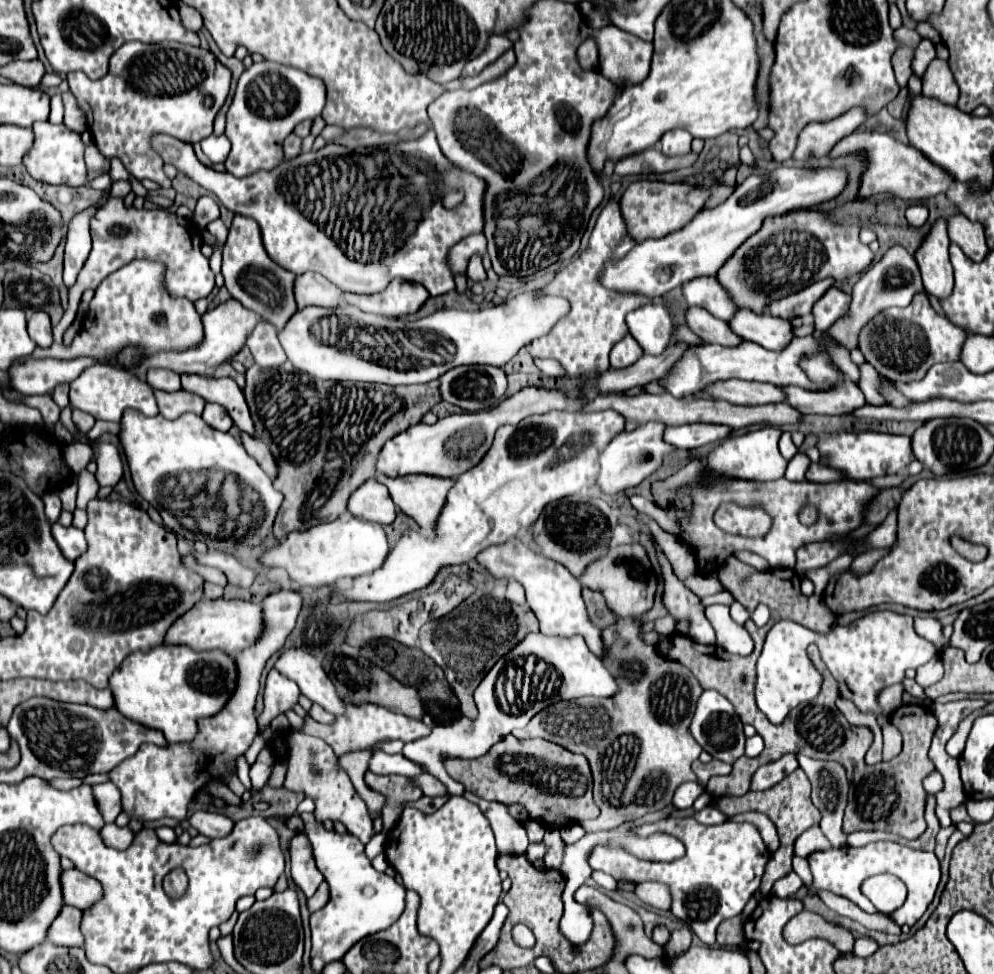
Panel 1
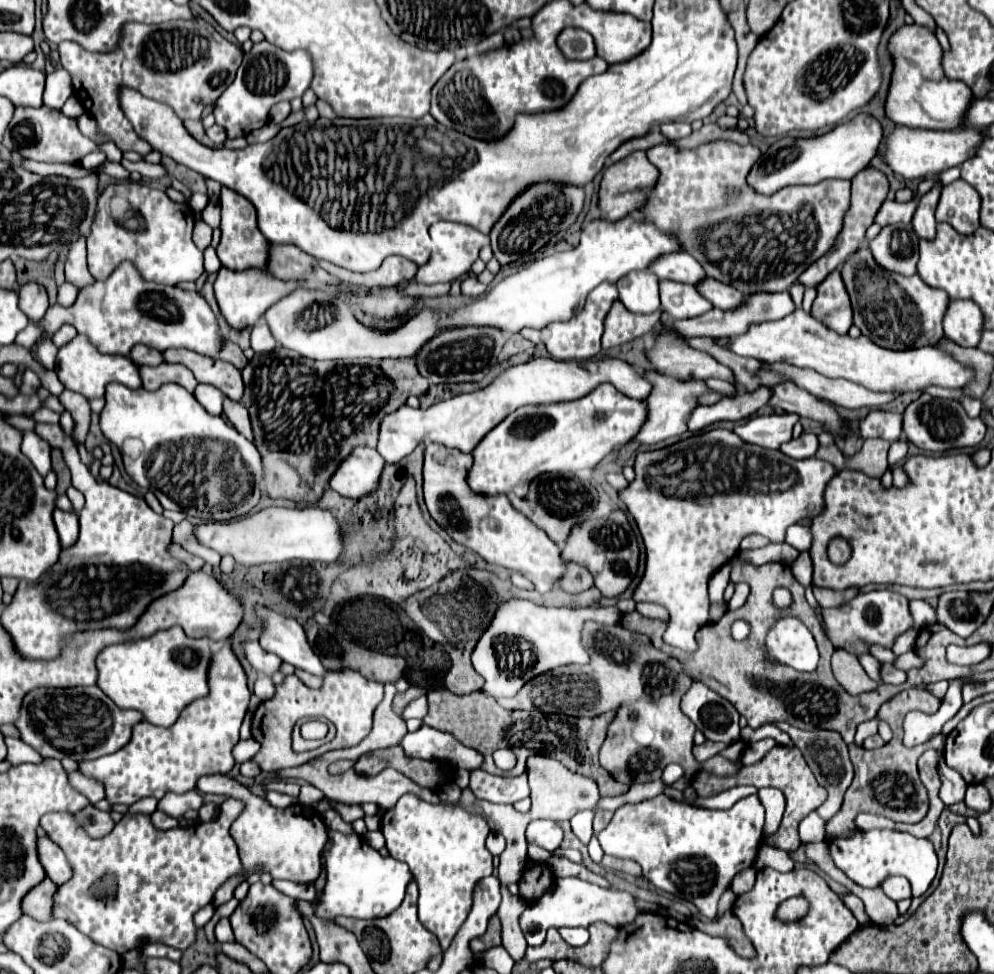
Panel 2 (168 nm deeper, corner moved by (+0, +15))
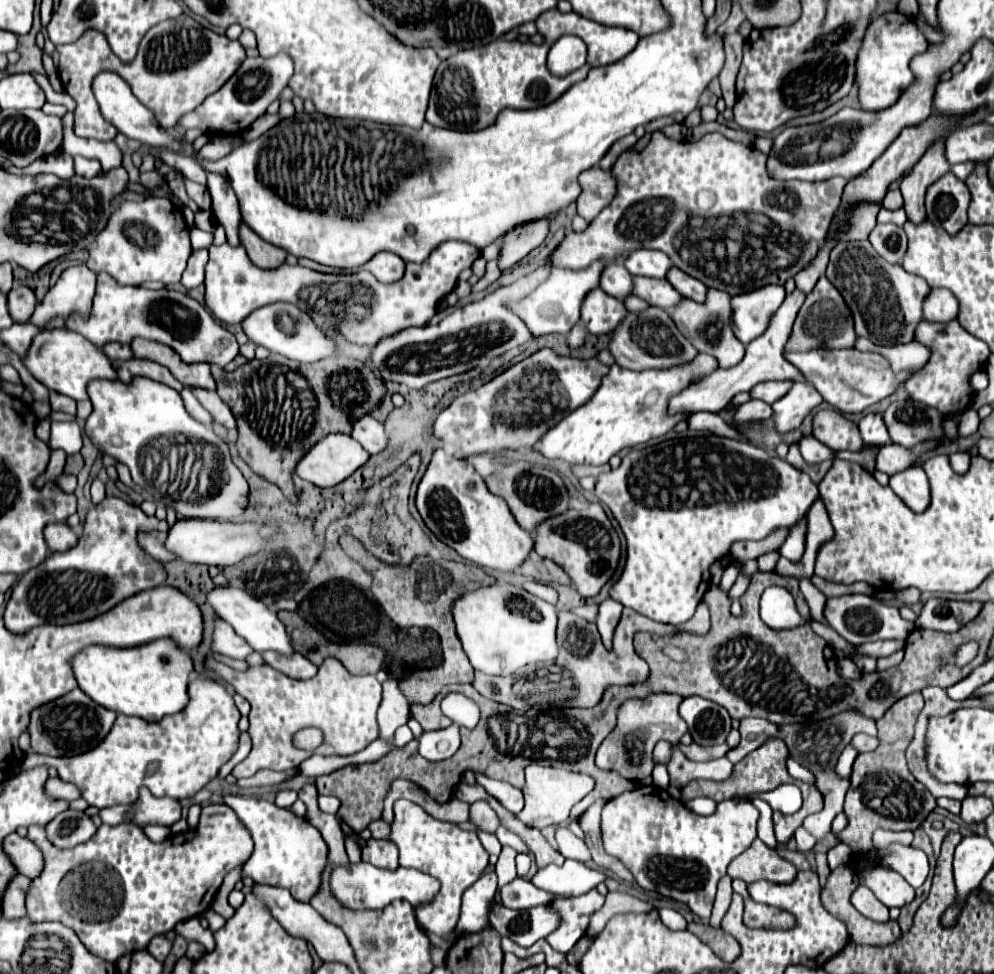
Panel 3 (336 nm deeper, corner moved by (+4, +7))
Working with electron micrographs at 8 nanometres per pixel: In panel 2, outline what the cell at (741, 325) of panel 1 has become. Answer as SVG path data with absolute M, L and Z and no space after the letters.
M715 279L701 281L701 285L697 285L697 289L707 301L711 301L721 311L733 311L733 309L745 305L745 301L747 301L747 297L743 293L737 293L737 289L733 289L731 285L725 285Z

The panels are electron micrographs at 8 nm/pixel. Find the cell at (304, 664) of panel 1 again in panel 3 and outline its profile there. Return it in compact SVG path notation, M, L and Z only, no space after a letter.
M215 587L207 593L207 603L215 609L215 613L227 621L237 635L241 635L255 651L267 651L267 649L275 649L277 653L283 655L291 655L293 647L289 643L289 635L283 627L283 623L277 619L277 613L271 611L263 601L259 601L257 597L249 595L247 591L239 589L239 587Z

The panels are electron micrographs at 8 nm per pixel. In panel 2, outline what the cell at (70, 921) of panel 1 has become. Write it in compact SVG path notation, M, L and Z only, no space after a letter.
M45 879L41 885L31 889L23 899L23 913L37 921L51 921L53 919L53 895L57 893L57 885Z

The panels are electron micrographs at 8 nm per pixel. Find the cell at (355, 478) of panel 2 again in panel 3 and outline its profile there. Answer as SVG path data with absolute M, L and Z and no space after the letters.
M331 433L301 457L295 473L317 487L333 487L347 479L367 459L369 453L349 435Z

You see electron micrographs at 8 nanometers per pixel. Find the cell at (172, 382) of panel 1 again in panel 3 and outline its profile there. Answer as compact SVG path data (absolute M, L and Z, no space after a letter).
M109 343L109 345L103 345L103 353L109 357L109 359L133 359L133 353L129 349L129 345L121 345L121 343Z

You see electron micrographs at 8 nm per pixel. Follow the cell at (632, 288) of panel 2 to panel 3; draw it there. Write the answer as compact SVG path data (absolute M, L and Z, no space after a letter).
M613 261L613 263L605 265L605 273L601 273L601 289L617 299L623 299L625 295L629 295L633 291L631 289L631 275L623 267L623 263Z

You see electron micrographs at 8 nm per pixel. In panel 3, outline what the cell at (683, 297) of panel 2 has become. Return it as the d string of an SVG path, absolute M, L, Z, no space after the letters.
M633 277L633 293L647 301L649 305L669 309L681 301L681 295L669 285L667 279Z

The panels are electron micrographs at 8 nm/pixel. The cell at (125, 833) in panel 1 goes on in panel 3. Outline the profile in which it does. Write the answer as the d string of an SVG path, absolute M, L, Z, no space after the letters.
M67 809L59 813L53 821L49 821L45 825L45 831L49 835L49 841L53 841L53 845L57 845L59 849L69 849L93 837L97 827L83 811Z

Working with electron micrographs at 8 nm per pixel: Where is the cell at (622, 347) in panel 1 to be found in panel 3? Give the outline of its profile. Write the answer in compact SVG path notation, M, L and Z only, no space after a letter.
M597 287L593 293L585 295L581 305L581 323L595 335L611 333L625 317L625 313L625 305L617 301L617 297L609 297L603 289Z

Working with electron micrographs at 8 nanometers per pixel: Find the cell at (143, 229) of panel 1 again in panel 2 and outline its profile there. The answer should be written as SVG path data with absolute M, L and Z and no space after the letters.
M131 181L131 187L127 183L123 185L109 185L97 199L97 211L95 211L95 221L91 227L91 235L87 237L87 265L89 273L95 279L107 279L113 269L129 259L137 263L139 273L153 283L163 283L163 285L177 285L181 281L197 281L203 273L203 251L197 249L193 243L193 211L191 207L183 203L171 201L165 191L157 191L151 187L145 187L141 183Z

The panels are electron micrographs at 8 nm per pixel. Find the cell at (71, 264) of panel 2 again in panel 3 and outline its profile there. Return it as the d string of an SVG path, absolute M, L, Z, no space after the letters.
M75 265L61 273L59 281L47 291L29 323L39 325L41 329L53 321L67 321L69 315L79 313L81 317L89 317L89 309L93 305L95 295L95 275L87 265Z

